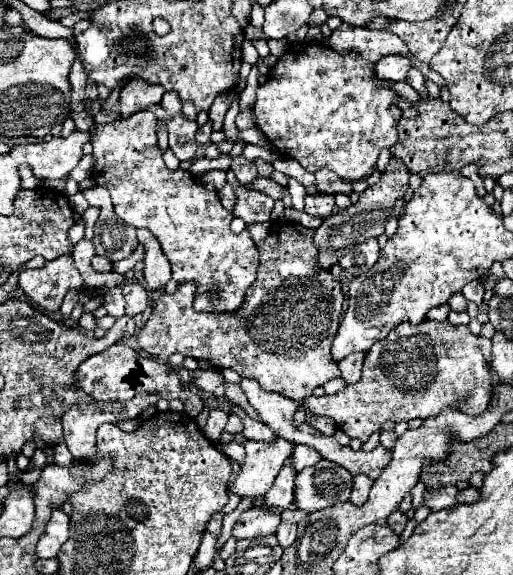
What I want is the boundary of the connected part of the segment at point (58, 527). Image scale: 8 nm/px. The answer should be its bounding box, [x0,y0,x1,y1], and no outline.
[36,508,70,558]

